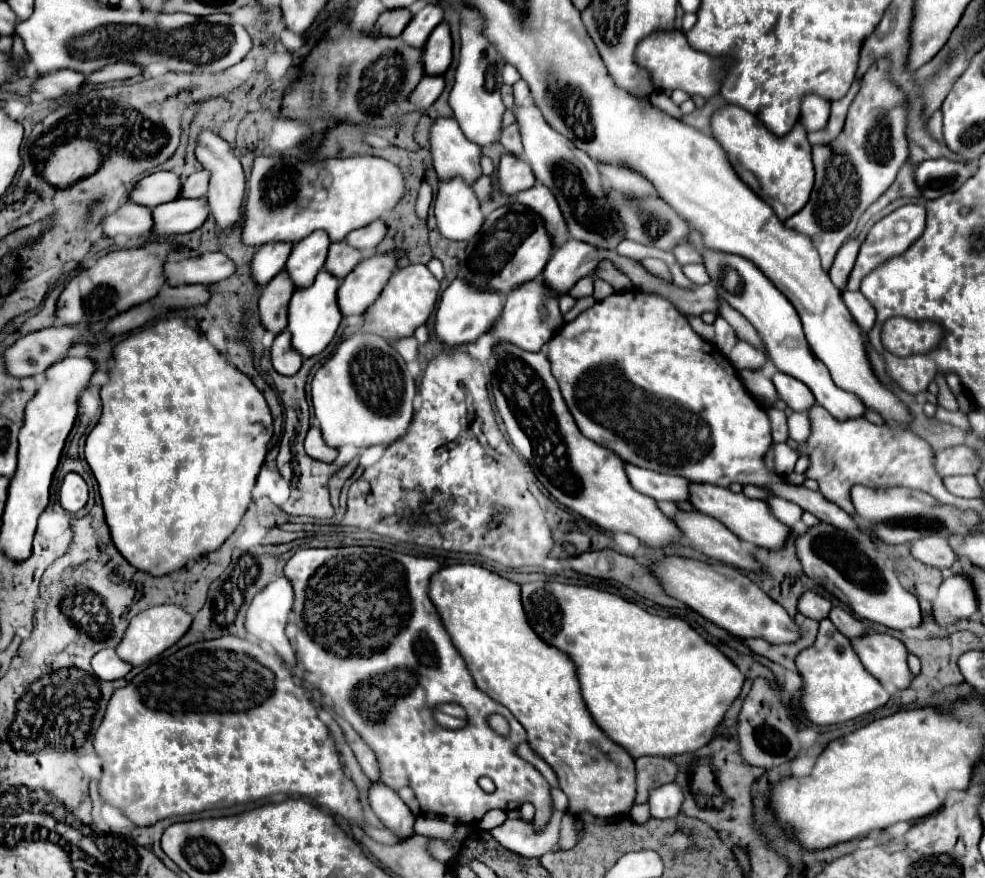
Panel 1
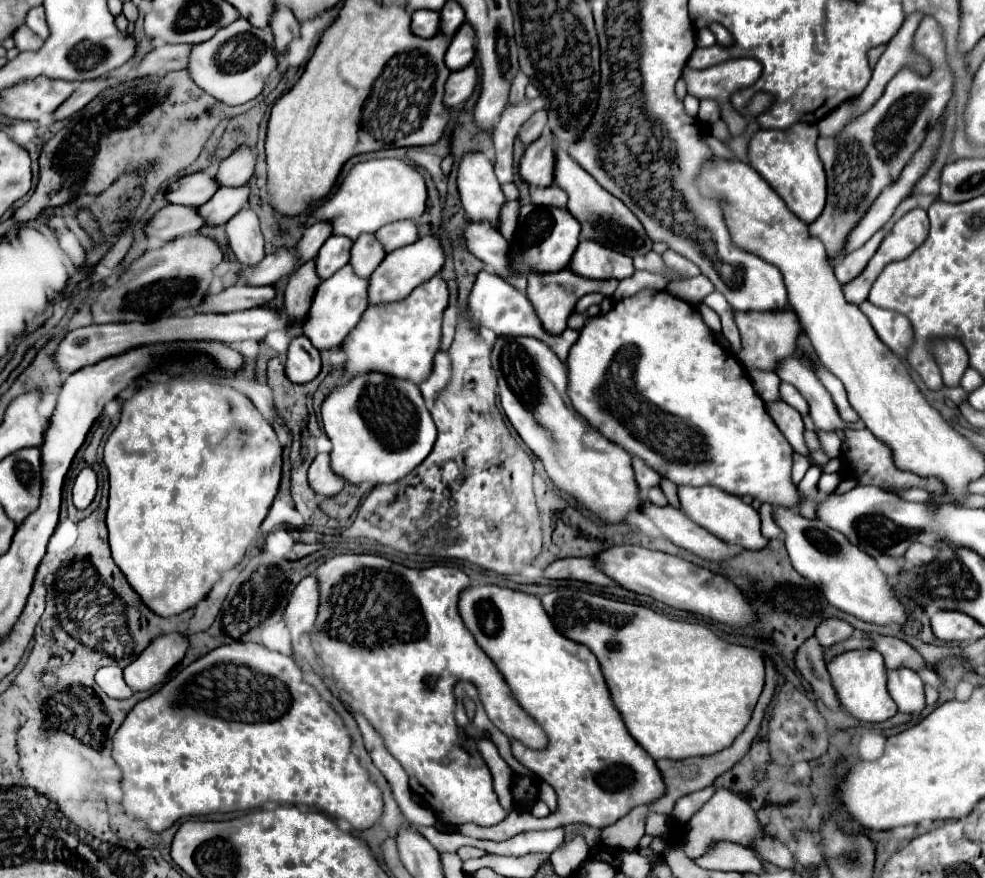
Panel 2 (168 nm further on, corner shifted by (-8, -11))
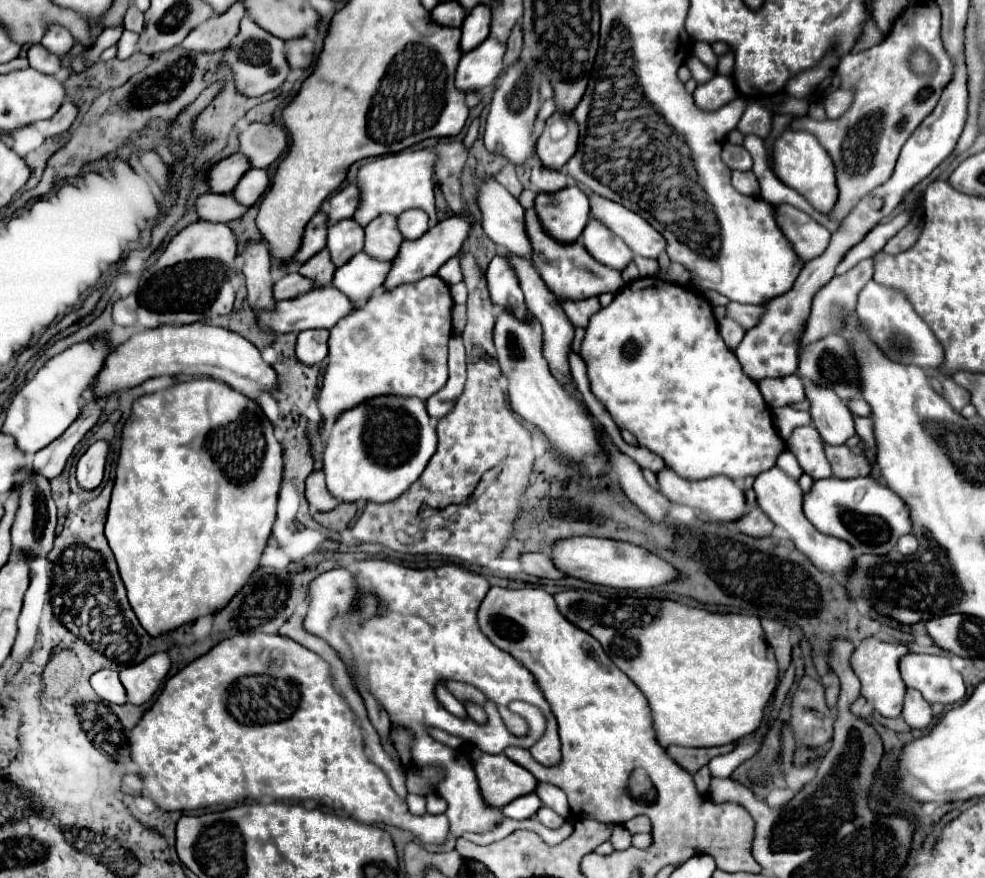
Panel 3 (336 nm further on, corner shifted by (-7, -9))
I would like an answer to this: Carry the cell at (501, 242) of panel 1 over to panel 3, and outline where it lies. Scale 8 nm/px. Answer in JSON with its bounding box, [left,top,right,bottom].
[535,187,589,245]

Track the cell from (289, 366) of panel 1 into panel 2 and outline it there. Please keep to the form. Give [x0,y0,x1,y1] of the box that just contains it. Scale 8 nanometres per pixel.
[286,337,320,383]

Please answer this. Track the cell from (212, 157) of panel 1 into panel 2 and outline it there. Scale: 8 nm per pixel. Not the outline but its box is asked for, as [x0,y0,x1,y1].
[226,209,264,267]

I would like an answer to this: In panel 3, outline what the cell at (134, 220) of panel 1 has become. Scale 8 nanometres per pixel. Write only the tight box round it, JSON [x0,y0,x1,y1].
[195,193,247,223]

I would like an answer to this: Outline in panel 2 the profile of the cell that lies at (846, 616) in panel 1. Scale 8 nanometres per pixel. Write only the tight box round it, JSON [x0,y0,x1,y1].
[864,633,934,673]

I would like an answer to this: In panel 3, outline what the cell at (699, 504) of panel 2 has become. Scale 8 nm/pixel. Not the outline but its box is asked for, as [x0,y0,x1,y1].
[659,467,745,523]

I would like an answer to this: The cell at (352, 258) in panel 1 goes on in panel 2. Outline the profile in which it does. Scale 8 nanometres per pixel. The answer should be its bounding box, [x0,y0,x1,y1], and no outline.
[350,233,386,277]

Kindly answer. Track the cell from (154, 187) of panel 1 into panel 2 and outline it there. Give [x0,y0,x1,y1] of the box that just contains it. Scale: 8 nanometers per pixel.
[168,171,220,205]

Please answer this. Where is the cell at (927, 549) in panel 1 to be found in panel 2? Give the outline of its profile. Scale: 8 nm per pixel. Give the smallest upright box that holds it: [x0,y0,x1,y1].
[904,543,934,565]

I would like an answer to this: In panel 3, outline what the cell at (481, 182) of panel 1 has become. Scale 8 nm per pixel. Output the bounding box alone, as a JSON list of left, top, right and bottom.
[525,209,625,303]

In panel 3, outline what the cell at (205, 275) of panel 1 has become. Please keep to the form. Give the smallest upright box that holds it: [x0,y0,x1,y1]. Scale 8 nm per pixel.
[273,213,327,271]

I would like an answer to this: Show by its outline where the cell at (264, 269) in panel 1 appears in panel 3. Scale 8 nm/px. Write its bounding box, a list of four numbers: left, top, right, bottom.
[327,185,359,225]

